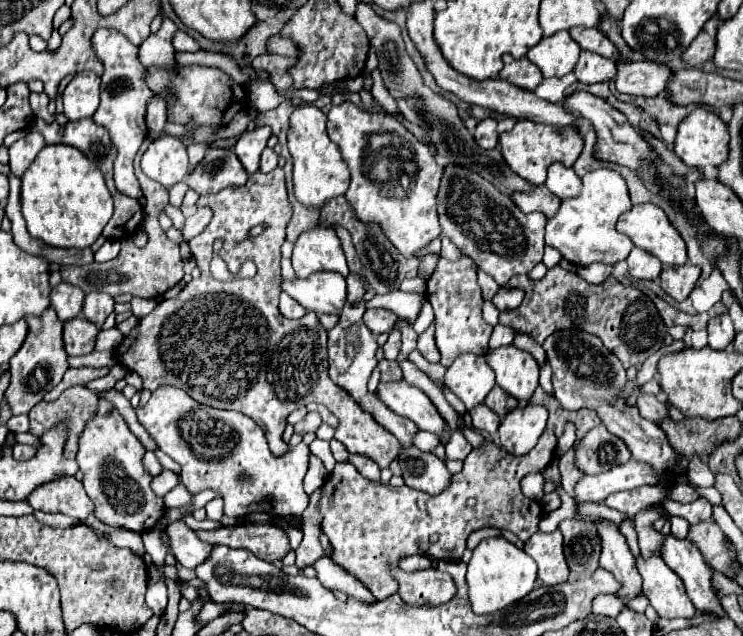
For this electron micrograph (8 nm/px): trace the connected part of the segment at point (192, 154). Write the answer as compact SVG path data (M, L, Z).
M200 142L200 144L190 144L190 146L187 147L190 170L193 170L196 167L196 162L198 162L198 160L202 160L202 158L204 158L206 148L210 148L210 144L208 144L208 142Z

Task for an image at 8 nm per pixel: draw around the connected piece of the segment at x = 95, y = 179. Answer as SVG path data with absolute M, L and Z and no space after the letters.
M64 144L44 146L22 178L22 216L32 238L56 248L88 248L112 216L112 196L102 172L80 150Z

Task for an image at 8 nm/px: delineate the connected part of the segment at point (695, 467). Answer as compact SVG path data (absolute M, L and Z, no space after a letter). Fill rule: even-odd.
M694 456L692 466L688 466L688 478L696 486L712 486L712 472L708 470L708 466L698 456Z

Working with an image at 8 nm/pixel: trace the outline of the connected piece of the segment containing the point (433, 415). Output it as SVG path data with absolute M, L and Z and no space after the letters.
M404 380L396 384L378 384L378 398L392 412L410 418L420 430L432 432L436 436L448 430L444 418L438 414L430 398L422 390L406 384Z

